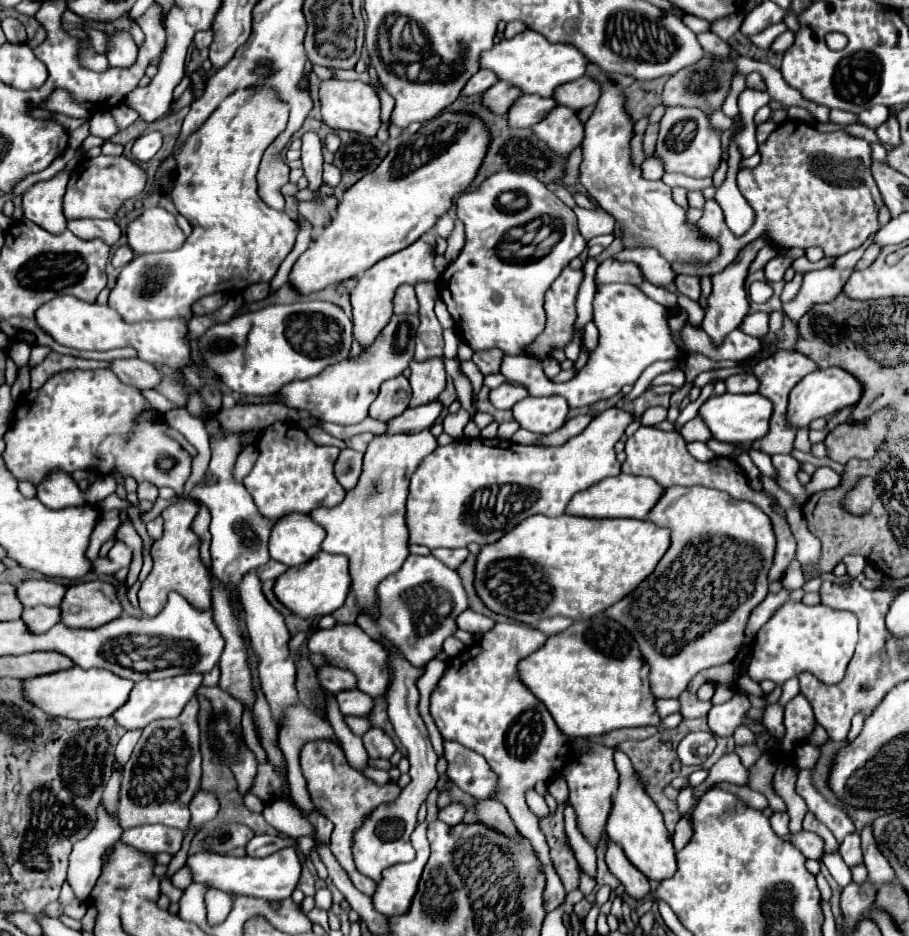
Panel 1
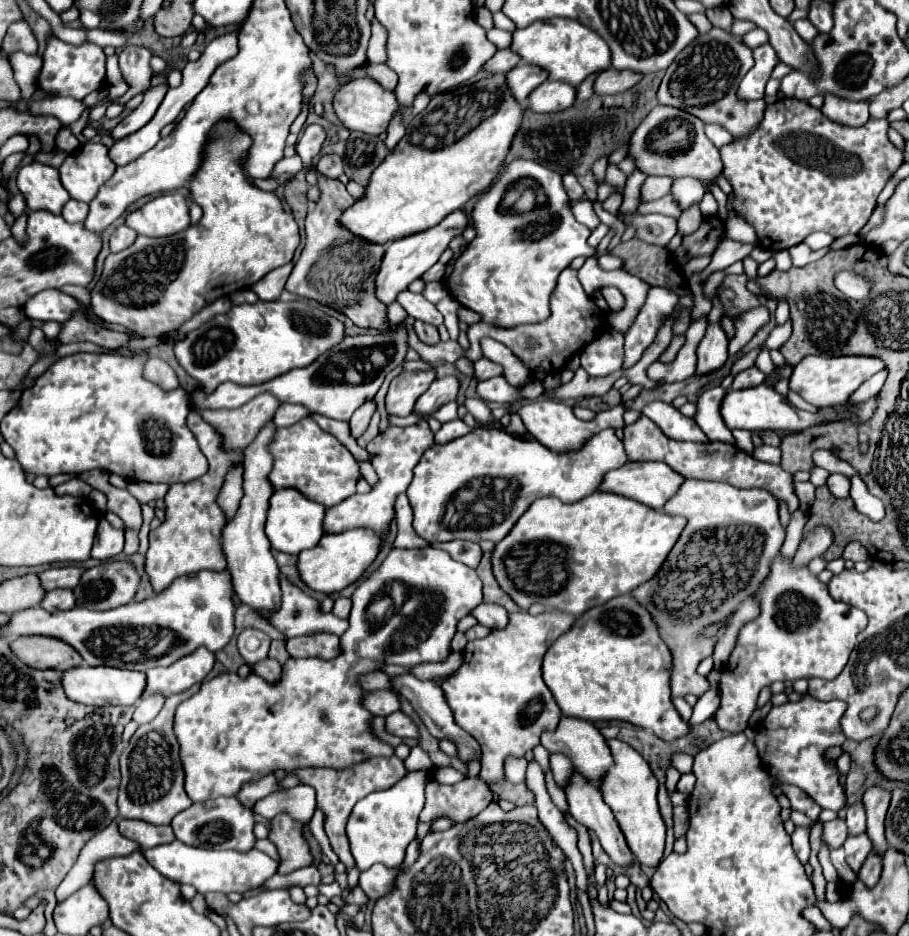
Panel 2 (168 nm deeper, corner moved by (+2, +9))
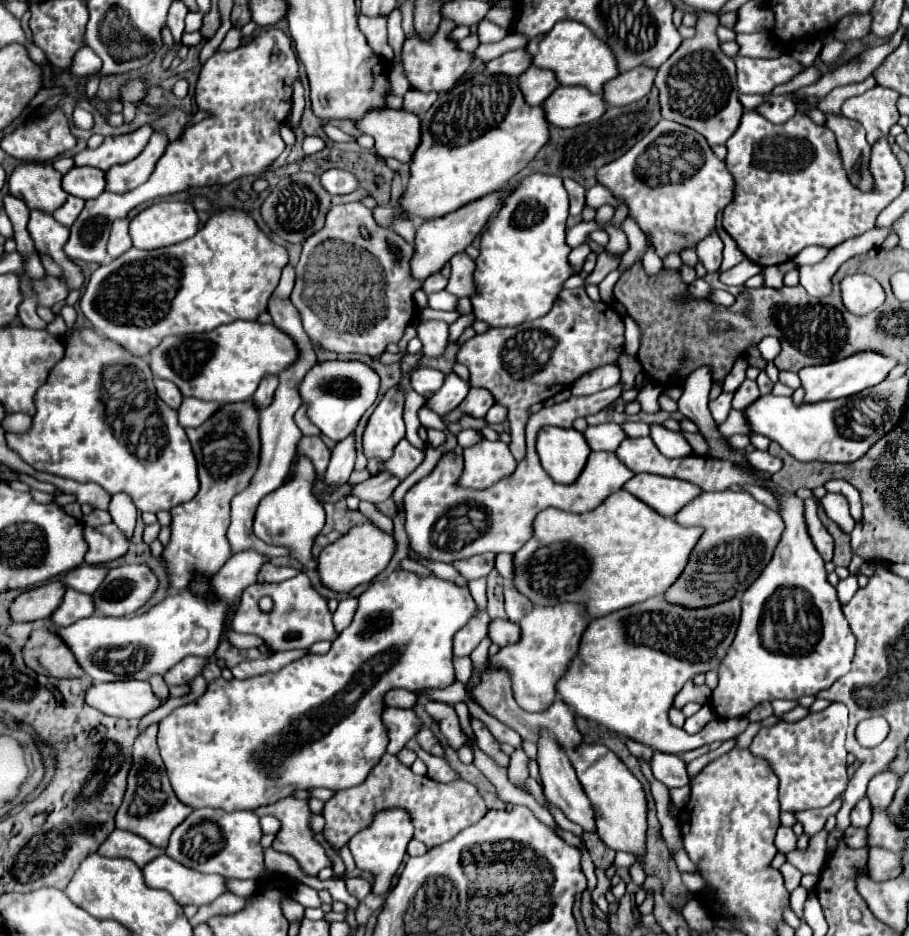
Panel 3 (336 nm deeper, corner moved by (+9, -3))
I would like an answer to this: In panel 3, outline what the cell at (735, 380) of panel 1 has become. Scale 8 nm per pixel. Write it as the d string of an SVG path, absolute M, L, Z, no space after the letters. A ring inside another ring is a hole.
M745 380L739 390L735 392L735 398L733 398L733 408L737 410L745 410L749 408L749 404L753 404L757 398L759 398L759 388L757 388L757 382L753 380Z

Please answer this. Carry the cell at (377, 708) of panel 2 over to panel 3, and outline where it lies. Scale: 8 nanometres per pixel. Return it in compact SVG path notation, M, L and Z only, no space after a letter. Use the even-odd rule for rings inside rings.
M385 708L383 712L383 724L389 730L389 754L397 754L405 748L405 744L415 738L415 734L421 730L423 722L413 710L403 708Z

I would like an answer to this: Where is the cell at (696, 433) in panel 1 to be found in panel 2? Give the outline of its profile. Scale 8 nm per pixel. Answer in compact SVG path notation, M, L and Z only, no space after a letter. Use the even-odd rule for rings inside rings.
M716 386L716 388L708 388L706 392L700 394L698 402L696 402L696 424L704 430L704 434L710 440L720 440L720 442L734 442L732 432L726 428L722 416L720 416L720 402L724 398L726 390Z

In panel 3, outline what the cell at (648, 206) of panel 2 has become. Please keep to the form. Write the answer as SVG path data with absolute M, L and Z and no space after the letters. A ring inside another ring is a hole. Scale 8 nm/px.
M607 252L599 254L599 256L597 256L597 266L595 266L595 270L585 278L585 286L587 286L587 284L599 286L601 280L603 280L611 270L615 270L615 268L619 266L619 260L621 260L619 256L609 256Z

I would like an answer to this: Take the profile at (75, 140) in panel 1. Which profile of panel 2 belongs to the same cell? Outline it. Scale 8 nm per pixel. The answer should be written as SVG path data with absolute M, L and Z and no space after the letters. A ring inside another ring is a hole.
M126 46L120 50L120 70L122 70L122 76L124 80L128 82L130 90L114 100L114 103L125 105L132 96L144 92L150 84L150 78L152 78L152 68L150 68L150 54L148 50L142 48L142 52L138 52L140 48L138 46Z

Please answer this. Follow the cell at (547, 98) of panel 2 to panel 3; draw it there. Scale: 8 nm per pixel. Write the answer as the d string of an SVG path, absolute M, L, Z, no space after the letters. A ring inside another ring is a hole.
M561 86L543 106L547 120L559 128L575 128L599 120L607 108L603 96L589 92L585 86Z

